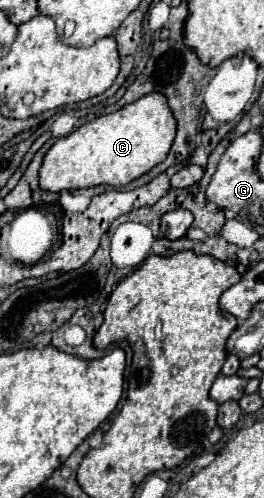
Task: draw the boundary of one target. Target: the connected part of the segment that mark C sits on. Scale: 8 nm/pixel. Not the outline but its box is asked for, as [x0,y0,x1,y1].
[39,92,175,192]

